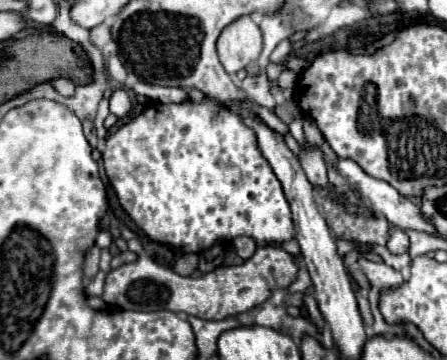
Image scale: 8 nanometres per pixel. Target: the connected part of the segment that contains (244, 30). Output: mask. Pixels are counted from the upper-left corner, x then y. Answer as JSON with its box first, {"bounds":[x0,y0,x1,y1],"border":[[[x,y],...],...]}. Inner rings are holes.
{"bounds":[217,17,263,75],"border":[[[239,17],[223,29],[217,39],[217,53],[223,69],[233,75],[245,69],[253,59],[259,57],[263,45],[259,25],[249,17]]]}

